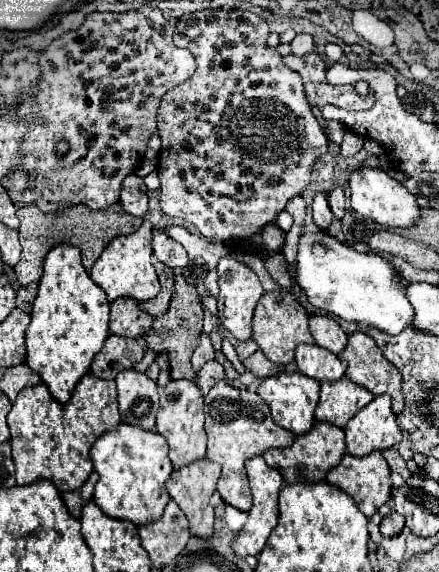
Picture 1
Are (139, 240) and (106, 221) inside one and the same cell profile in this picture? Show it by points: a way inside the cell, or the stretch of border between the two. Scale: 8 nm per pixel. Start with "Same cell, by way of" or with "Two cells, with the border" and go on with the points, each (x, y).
Two cells, with the border (90, 274), (94, 263), (108, 246), (108, 243), (114, 237), (118, 237), (118, 235), (134, 233), (134, 231), (137, 231), (142, 226), (143, 220)

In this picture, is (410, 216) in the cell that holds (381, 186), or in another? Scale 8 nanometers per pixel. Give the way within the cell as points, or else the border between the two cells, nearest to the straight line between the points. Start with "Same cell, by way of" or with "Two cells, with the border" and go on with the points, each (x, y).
Same cell, by way of (395, 199)

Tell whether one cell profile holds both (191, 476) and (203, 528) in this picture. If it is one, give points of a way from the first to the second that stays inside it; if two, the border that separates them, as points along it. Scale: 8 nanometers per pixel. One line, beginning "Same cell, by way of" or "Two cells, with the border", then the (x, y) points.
Same cell, by way of (202, 528)

